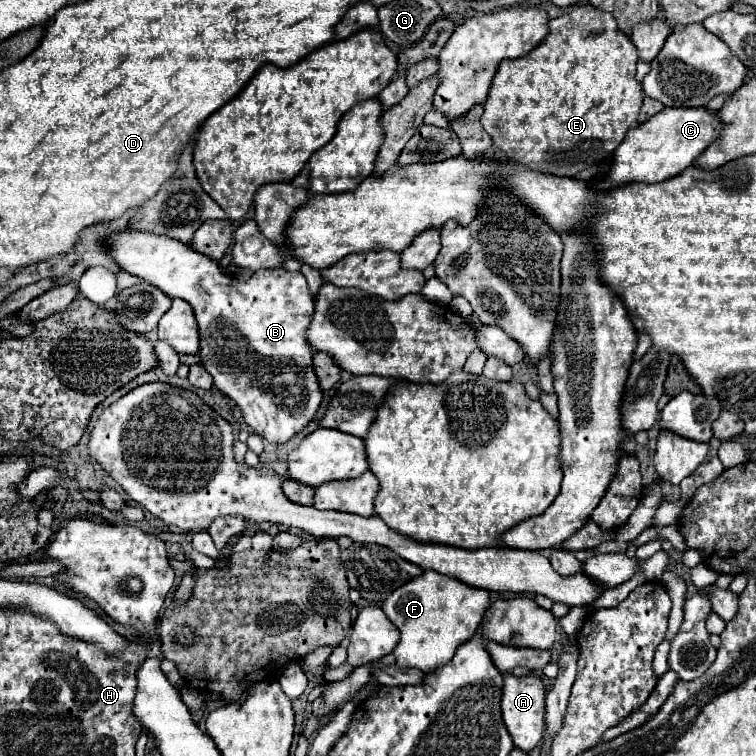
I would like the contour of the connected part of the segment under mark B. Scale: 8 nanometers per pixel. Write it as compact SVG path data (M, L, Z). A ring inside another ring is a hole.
M122 232L118 236L110 236L106 244L114 260L126 272L154 284L168 298L182 298L192 306L200 330L198 356L202 358L204 368L212 374L214 386L238 404L244 422L252 428L254 434L262 436L270 444L286 444L312 422L324 394L312 364L314 350L306 340L306 332L314 314L314 300L302 272L268 268L254 272L248 282L240 282L224 272L218 266L218 260L202 256L190 246L178 240L170 240L166 236L150 236L146 232Z

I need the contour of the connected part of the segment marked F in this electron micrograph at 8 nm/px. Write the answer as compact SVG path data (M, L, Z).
M424 570L422 576L406 582L382 602L384 614L400 630L400 640L392 652L396 656L396 666L424 666L426 674L444 666L454 656L456 648L474 636L488 606L488 590L470 588L456 578Z

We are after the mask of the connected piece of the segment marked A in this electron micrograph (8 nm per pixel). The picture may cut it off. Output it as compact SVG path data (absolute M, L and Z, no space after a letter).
M506 674L504 676L502 718L516 748L530 752L534 746L538 746L544 732L544 710L546 710L546 686L540 676L536 674L526 674L526 676Z

